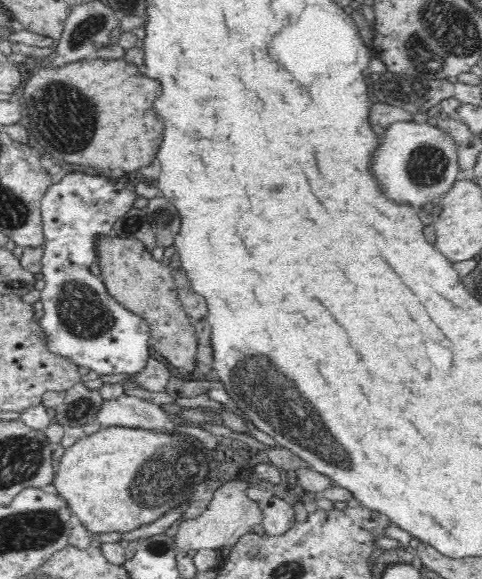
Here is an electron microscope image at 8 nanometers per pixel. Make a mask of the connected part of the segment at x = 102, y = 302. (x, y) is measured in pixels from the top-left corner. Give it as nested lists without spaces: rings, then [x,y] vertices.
[[[78,171],[66,173],[58,183],[50,185],[41,199],[41,220],[45,237],[41,269],[45,281],[45,287],[41,291],[44,315],[41,322],[49,337],[49,348],[100,374],[126,373],[135,376],[144,371],[149,357],[146,320],[110,296],[102,280],[92,275],[89,269],[94,263],[92,235],[96,231],[111,231],[117,217],[126,213],[134,200],[135,194],[127,190],[125,184],[121,184],[117,178],[88,175]]]

